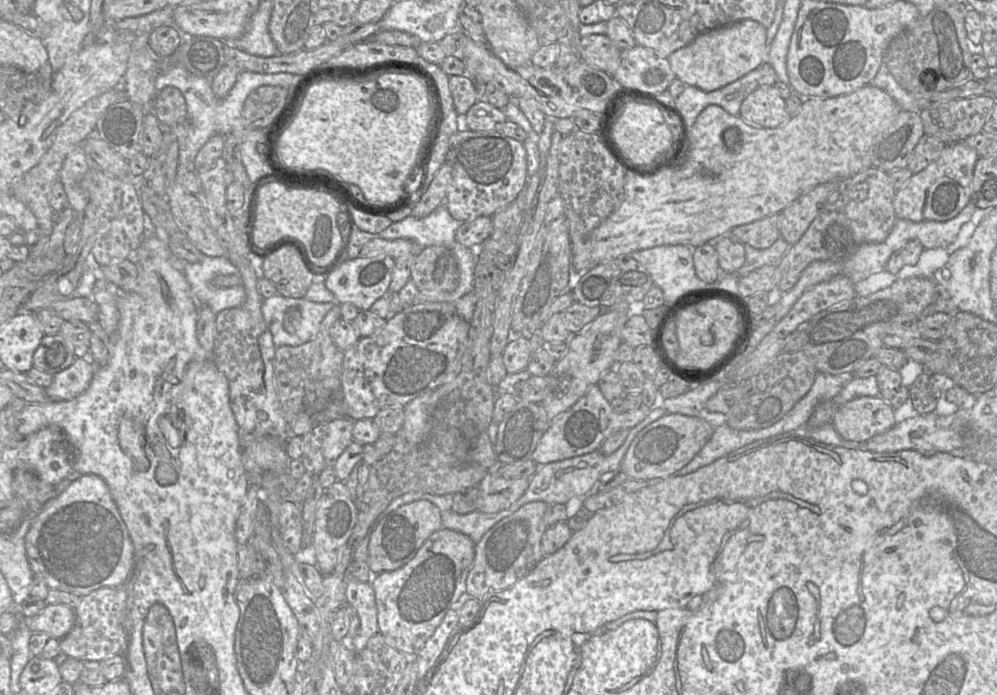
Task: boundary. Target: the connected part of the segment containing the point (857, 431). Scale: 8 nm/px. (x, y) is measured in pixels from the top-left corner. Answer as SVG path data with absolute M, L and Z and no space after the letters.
M880 395L862 396L838 406L831 425L846 440L866 441L896 424L896 411Z

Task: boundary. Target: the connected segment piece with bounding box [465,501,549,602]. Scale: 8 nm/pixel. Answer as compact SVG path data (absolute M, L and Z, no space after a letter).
M541 501L530 502L523 505L512 515L499 521L488 530L478 543L475 544L474 560L466 578L466 595L474 599L484 601L488 596L505 590L528 575L544 558L541 540L547 525L544 522L544 514L548 504Z

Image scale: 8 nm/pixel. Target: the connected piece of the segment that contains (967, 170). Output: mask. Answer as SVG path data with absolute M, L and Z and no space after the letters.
M963 141L947 145L941 155L924 170L913 174L895 193L893 206L897 218L914 222L947 221L956 217L971 201L972 180L979 156Z

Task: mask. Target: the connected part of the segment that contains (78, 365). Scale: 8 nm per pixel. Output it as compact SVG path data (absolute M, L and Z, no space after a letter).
M76 358L68 368L53 375L52 384L45 388L51 400L68 401L83 394L90 386L95 364L88 358Z

